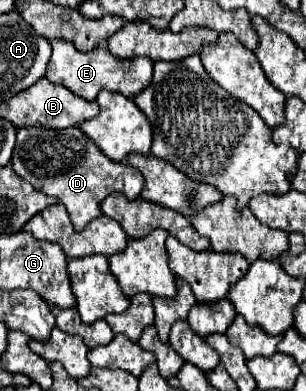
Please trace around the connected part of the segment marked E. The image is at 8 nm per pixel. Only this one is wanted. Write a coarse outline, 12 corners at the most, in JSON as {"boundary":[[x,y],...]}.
{"boundary":[[52,40],[46,78],[86,100],[100,90],[134,98],[154,62],[104,46],[78,52]]}

